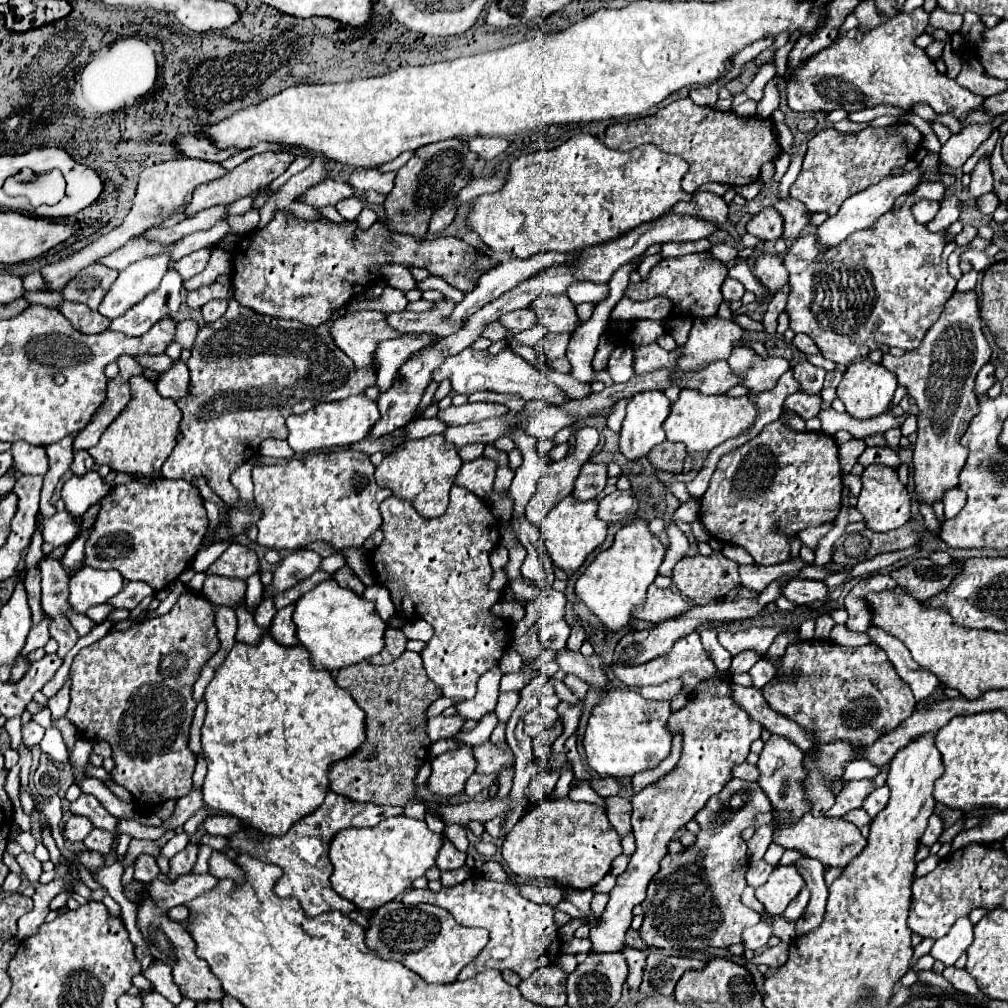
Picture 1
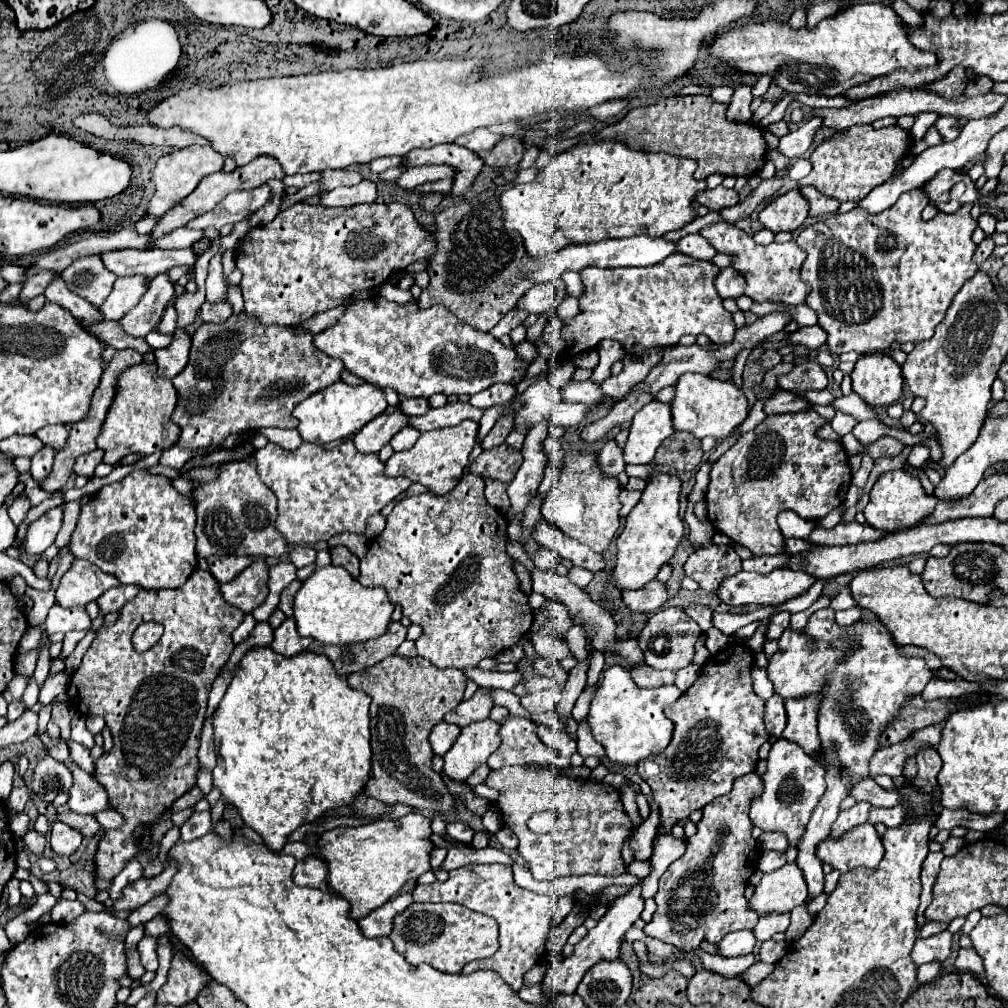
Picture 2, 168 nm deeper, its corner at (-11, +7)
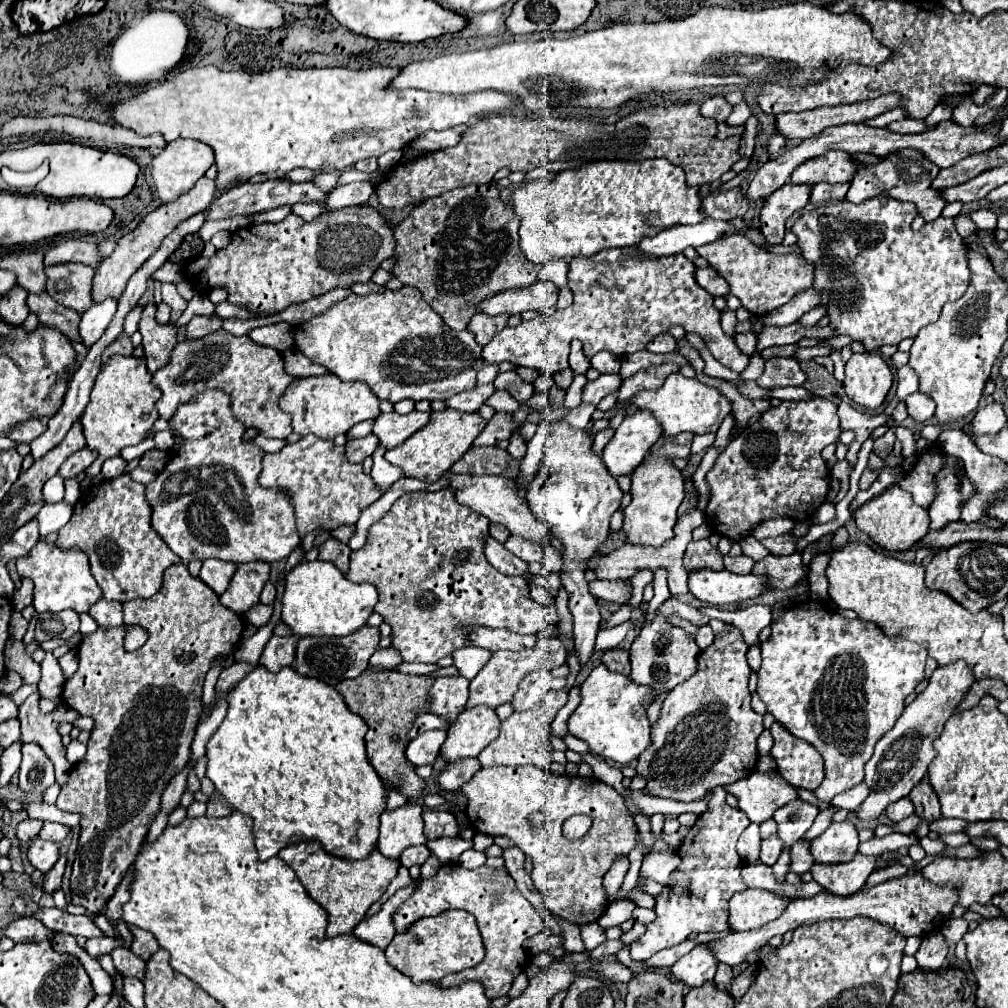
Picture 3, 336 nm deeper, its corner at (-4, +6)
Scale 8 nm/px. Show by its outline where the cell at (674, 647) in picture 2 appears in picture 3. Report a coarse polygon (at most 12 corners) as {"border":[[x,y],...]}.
{"border":[[658,615],[630,647],[630,679],[656,693],[694,675],[694,637]]}

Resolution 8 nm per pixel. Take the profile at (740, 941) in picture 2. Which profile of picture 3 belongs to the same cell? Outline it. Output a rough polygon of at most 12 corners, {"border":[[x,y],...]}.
{"border":[[698,943],[672,967],[672,979],[698,987],[718,961]]}

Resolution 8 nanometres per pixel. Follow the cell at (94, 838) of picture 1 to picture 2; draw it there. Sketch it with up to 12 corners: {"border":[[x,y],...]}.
{"border":[[57,812],[55,820],[87,838],[99,830],[93,816]]}

